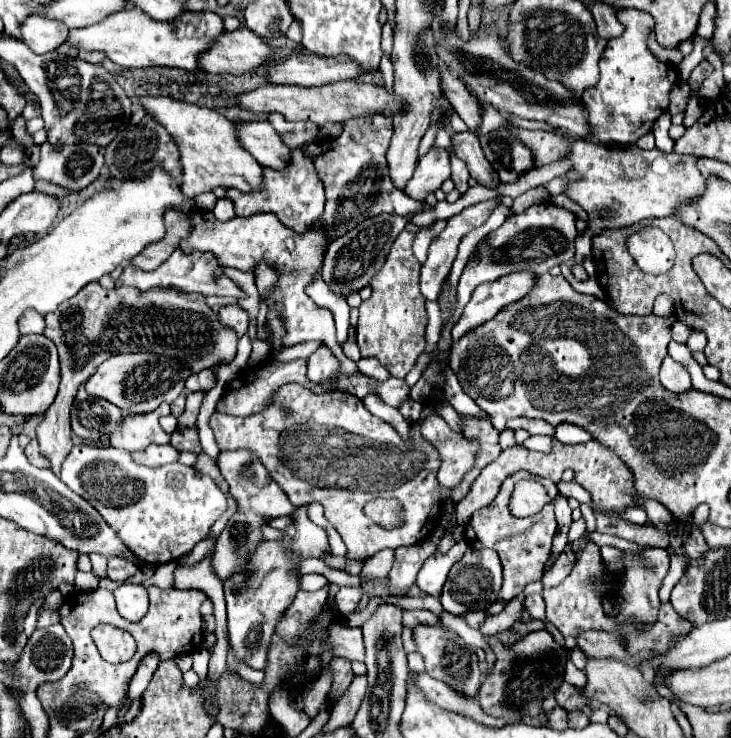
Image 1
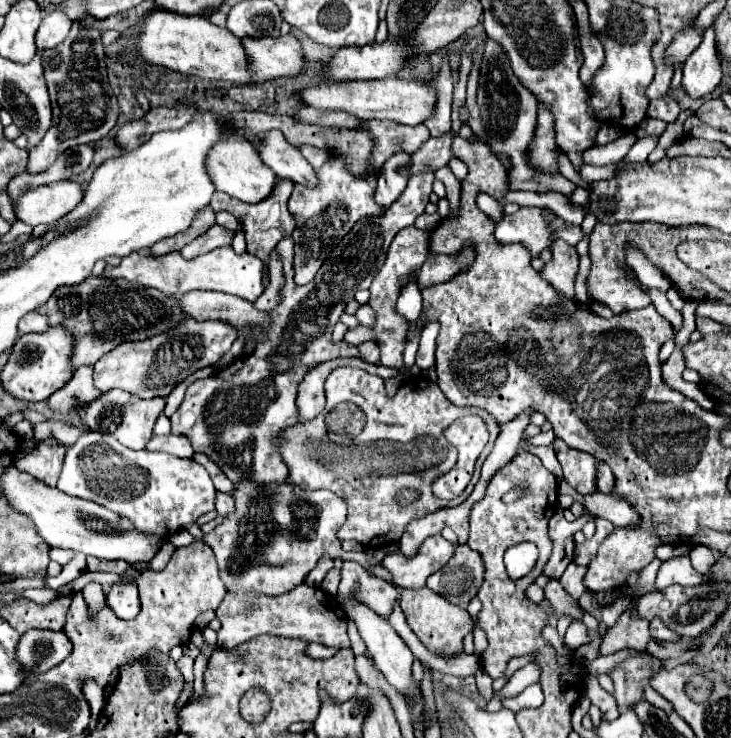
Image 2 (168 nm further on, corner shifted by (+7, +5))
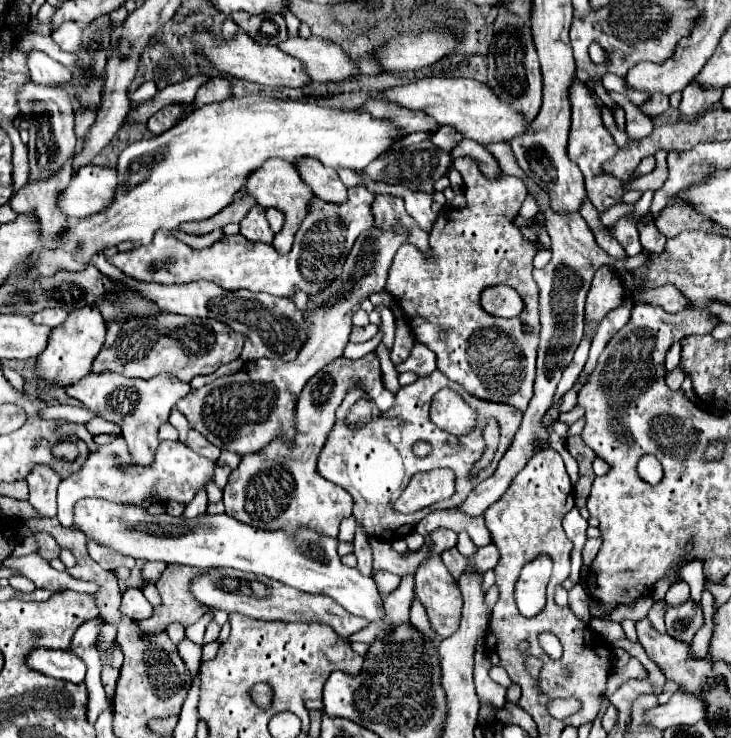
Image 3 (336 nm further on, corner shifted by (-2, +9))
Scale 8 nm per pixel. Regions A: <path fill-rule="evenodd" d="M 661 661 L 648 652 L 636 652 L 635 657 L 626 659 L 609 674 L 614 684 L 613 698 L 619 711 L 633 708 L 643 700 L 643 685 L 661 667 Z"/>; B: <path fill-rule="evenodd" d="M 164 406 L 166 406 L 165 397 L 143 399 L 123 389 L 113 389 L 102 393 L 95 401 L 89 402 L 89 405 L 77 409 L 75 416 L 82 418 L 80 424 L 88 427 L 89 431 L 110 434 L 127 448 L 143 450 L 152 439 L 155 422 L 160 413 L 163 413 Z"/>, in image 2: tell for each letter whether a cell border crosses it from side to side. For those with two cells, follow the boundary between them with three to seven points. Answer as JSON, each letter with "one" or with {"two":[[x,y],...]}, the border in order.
{"A":"one","B":"one"}

